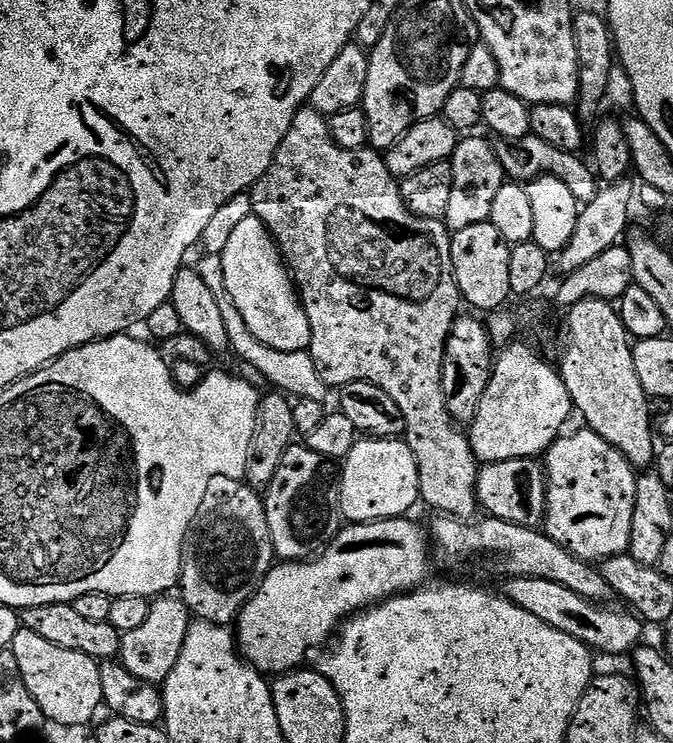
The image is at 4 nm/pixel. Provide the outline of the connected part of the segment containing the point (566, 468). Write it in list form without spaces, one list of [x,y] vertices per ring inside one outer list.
[[[591,430],[583,431],[572,433],[569,431],[563,438],[554,441],[552,447],[548,449],[546,455],[543,457],[542,467],[546,473],[546,483],[548,485],[548,505],[544,508],[542,528],[551,540],[561,544],[567,552],[574,554],[580,560],[585,562],[603,562],[609,560],[611,556],[625,555],[628,551],[628,544],[632,540],[632,519],[634,518],[634,502],[636,501],[637,473],[628,460],[616,448],[610,447],[601,436],[594,434]]]

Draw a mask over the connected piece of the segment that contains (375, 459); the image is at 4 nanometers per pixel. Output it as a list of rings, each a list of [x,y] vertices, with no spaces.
[[[360,438],[342,461],[342,471],[338,476],[338,512],[345,521],[354,524],[368,524],[371,520],[395,520],[409,515],[408,512],[420,500],[420,483],[414,454],[403,439],[378,440]]]

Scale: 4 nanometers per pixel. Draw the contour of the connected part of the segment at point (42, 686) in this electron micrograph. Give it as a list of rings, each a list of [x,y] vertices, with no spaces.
[[[23,626],[14,636],[10,650],[18,661],[20,680],[38,702],[45,719],[66,725],[84,725],[94,720],[103,705],[103,694],[100,665],[92,656],[54,646]]]

